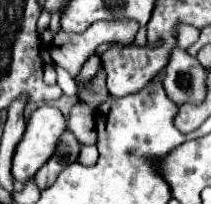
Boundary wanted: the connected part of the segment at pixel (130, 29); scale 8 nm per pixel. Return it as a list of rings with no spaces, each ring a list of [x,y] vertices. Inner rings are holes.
[[[94,22],[80,34],[60,30],[50,44],[50,56],[58,66],[68,70],[72,78],[76,78],[88,56],[94,54],[100,44],[110,40],[130,42],[132,36],[136,36],[136,30],[136,22]]]

